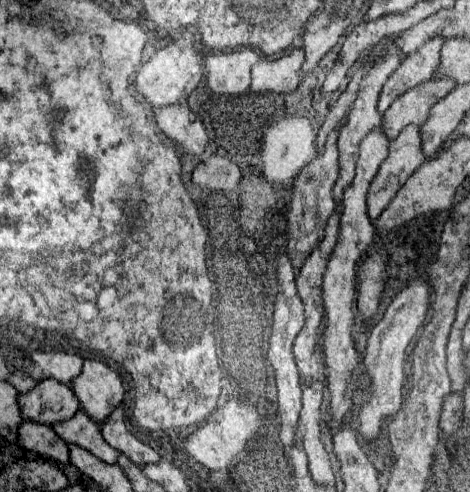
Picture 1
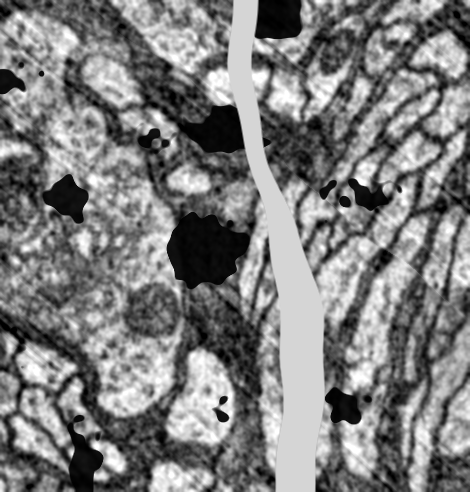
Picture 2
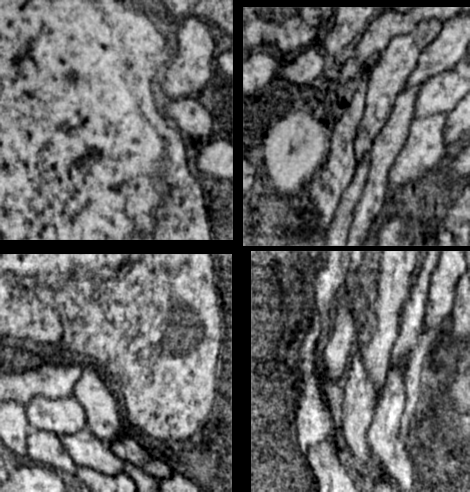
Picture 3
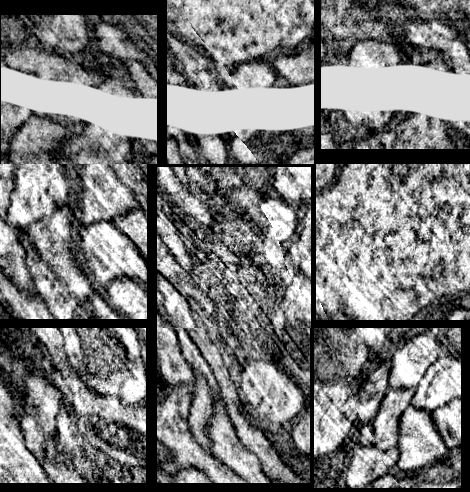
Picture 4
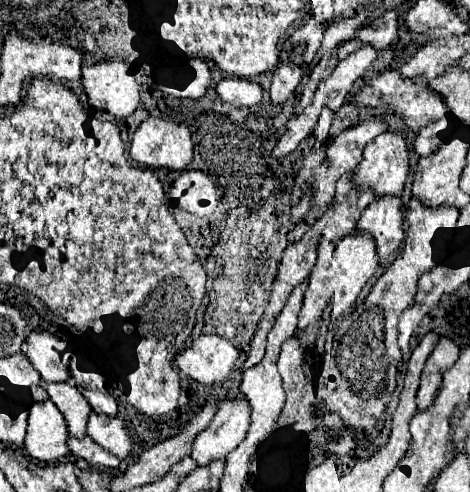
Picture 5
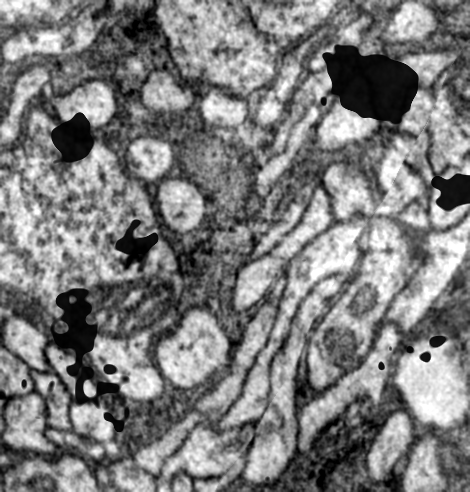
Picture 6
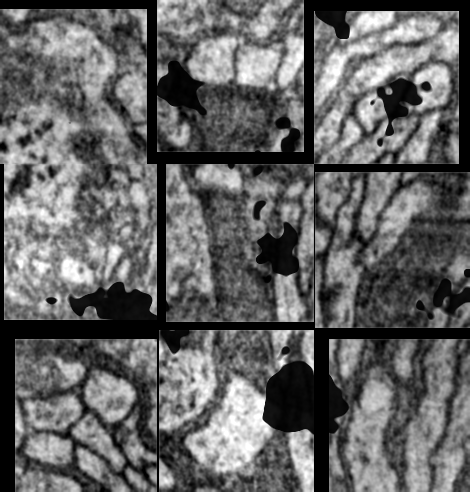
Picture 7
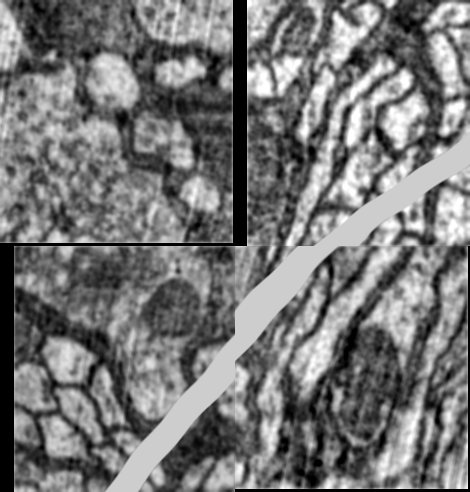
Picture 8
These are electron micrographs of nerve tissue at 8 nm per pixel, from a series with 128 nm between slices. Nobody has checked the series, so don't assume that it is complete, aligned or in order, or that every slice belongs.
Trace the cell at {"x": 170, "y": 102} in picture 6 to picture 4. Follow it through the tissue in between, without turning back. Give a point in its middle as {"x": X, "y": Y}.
{"x": 305, "y": 68}

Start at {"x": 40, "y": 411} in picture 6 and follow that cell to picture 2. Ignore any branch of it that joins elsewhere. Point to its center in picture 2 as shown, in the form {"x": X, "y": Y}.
{"x": 27, "y": 438}

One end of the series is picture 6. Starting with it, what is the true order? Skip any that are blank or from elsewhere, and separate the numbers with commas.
6, 4, 5, 8, 2, 7, 1, 3

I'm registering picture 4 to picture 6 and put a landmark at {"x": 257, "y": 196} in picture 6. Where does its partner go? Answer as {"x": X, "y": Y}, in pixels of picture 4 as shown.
{"x": 220, "y": 239}

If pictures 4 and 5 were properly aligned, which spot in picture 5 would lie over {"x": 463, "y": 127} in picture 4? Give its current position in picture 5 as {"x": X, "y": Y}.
{"x": 2, "y": 116}

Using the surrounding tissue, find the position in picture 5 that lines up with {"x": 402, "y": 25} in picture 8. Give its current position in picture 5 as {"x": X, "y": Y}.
{"x": 405, "y": 52}

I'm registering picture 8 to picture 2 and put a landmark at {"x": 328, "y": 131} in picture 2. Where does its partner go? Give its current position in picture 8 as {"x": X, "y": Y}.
{"x": 303, "y": 107}

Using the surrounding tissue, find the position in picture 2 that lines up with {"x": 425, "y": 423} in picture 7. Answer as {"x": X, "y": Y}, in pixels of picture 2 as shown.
{"x": 411, "y": 401}

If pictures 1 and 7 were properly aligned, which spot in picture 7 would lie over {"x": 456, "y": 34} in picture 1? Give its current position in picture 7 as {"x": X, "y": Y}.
{"x": 444, "y": 45}

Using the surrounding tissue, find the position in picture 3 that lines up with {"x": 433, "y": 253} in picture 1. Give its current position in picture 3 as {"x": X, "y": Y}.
{"x": 448, "y": 257}

